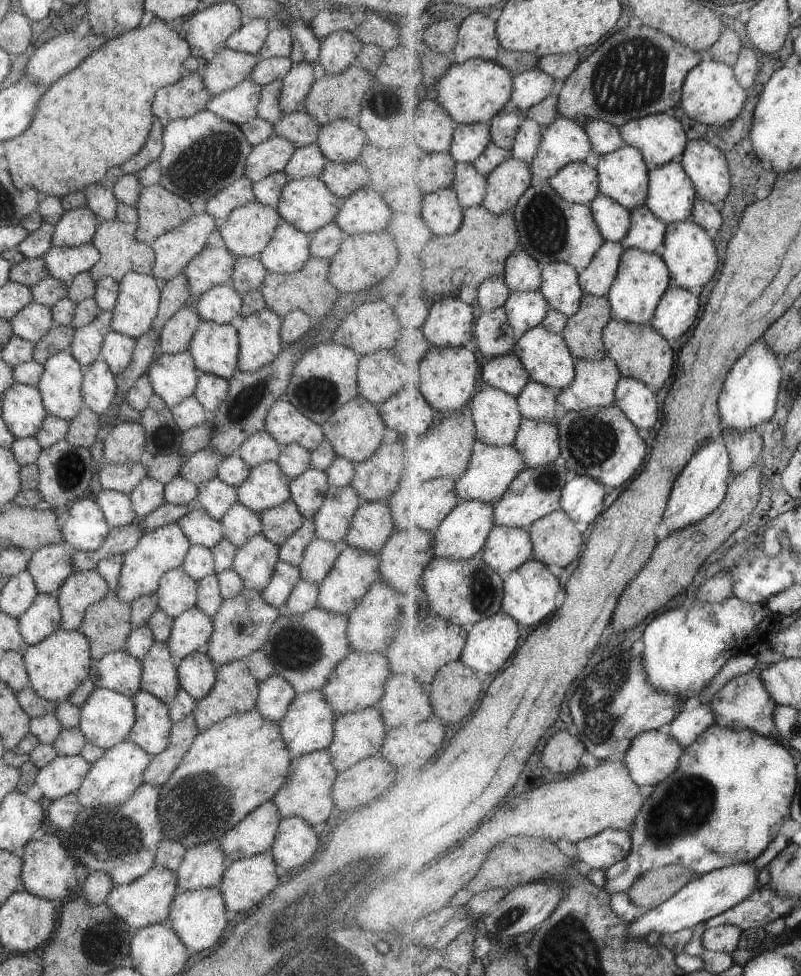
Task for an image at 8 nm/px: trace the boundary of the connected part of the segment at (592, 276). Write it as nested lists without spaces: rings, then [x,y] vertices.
[[[606,240],[595,253],[594,261],[578,273],[583,290],[592,295],[607,297],[626,249],[620,242]]]

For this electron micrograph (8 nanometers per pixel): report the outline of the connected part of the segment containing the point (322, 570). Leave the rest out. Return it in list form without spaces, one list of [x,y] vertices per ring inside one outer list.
[[[314,538],[305,547],[302,559],[299,561],[300,578],[319,584],[331,570],[337,555],[332,542]]]

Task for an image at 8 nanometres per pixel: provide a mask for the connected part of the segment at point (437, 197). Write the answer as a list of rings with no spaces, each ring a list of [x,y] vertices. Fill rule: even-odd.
[[[447,187],[424,195],[423,218],[435,236],[455,234],[464,219],[458,191],[454,187]]]

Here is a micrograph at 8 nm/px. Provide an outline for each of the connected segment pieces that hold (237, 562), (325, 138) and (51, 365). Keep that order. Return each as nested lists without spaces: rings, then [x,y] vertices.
[[[260,532],[236,547],[231,569],[239,575],[245,589],[259,592],[271,578],[278,561],[278,545]]]
[[[335,119],[319,127],[315,144],[328,161],[346,163],[358,158],[366,136],[350,119]]]
[[[57,351],[45,360],[35,388],[47,415],[70,421],[81,410],[83,369],[68,351]]]

